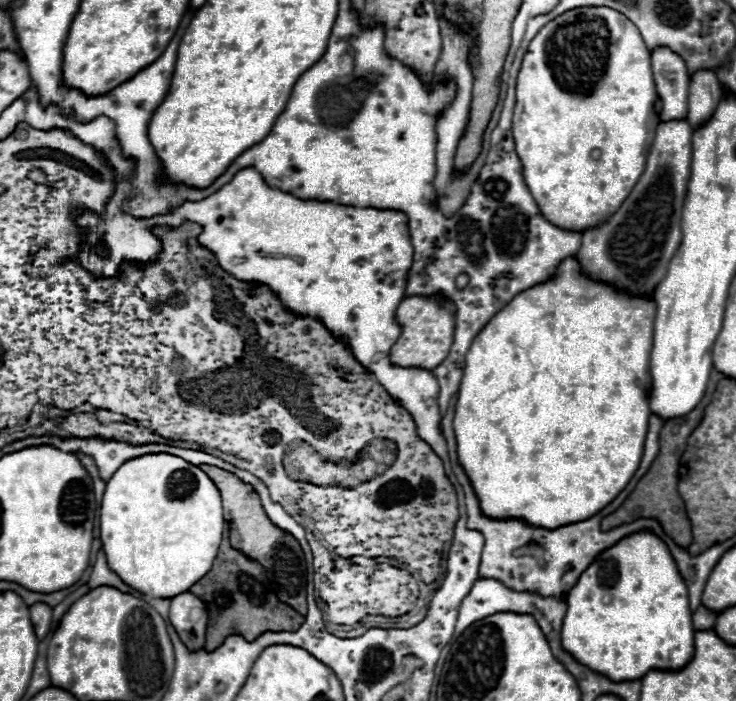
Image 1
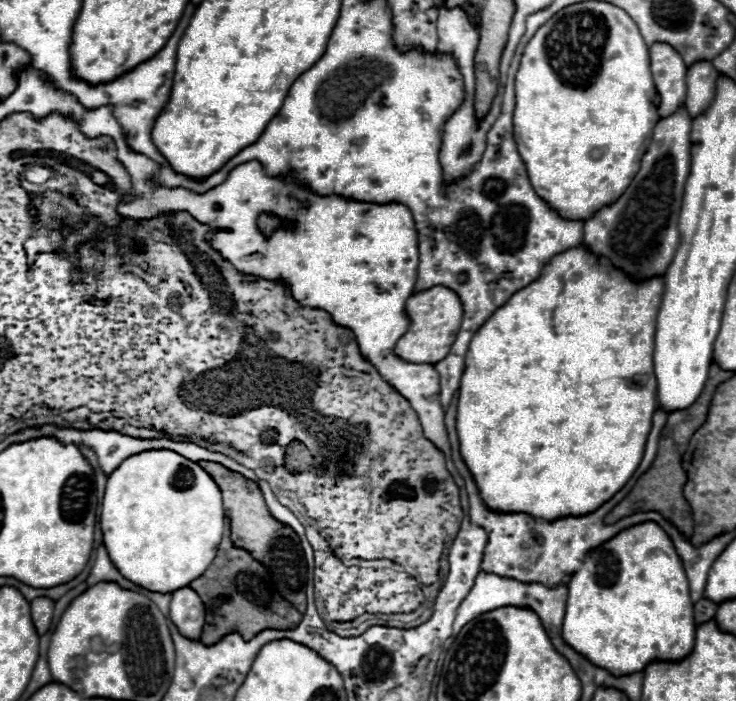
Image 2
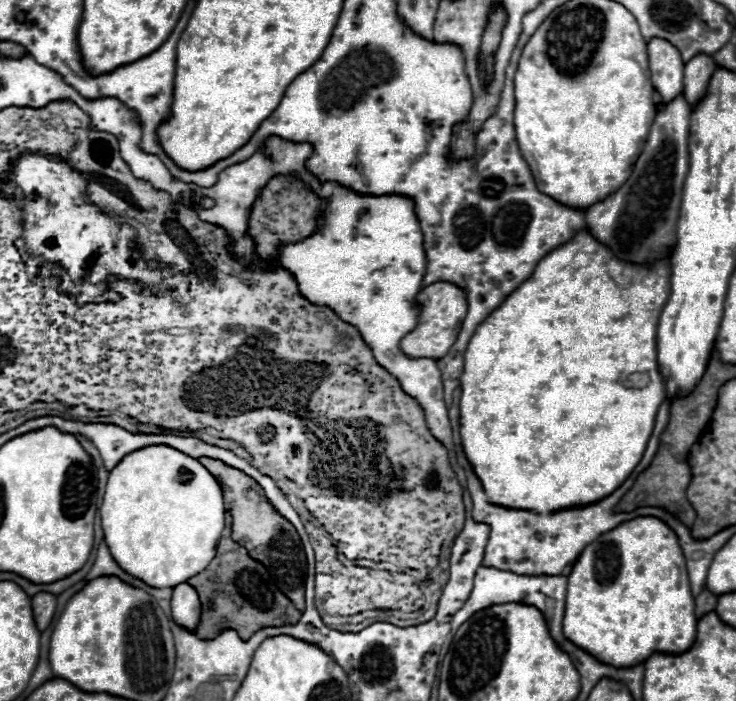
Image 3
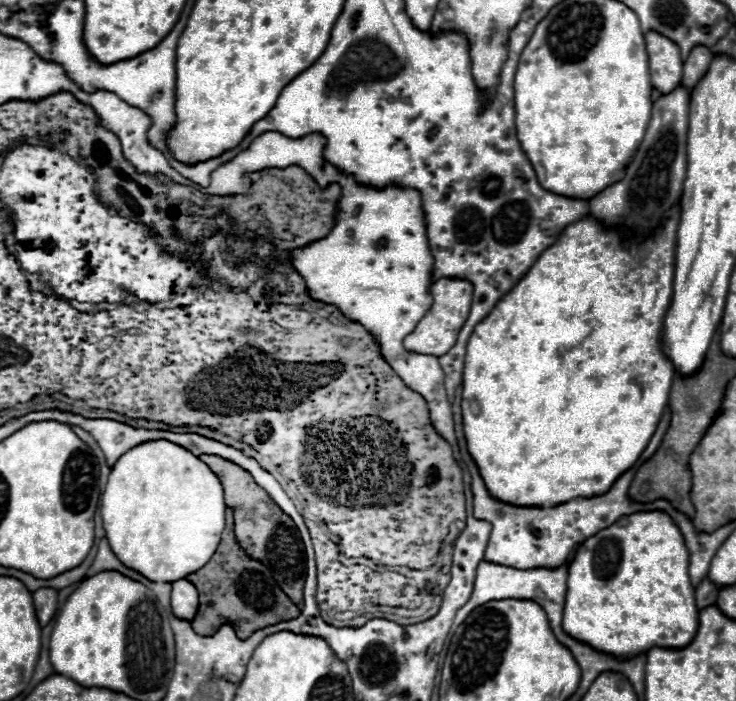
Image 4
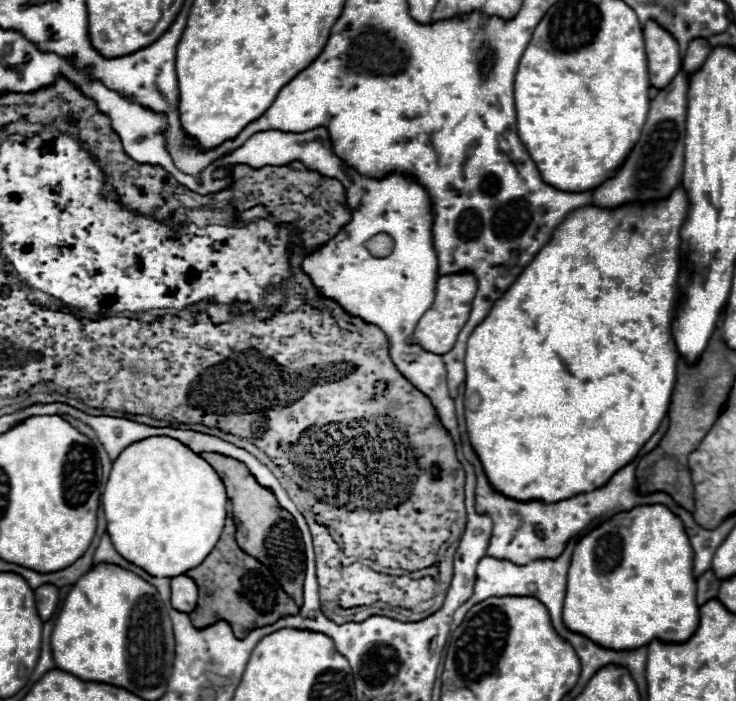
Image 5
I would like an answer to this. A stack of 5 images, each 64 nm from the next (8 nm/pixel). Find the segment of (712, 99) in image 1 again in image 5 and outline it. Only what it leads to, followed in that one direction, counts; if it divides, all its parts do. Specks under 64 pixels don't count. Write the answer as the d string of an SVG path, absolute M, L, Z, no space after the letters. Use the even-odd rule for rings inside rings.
M696 38L688 44L686 48L686 54L684 54L684 60L682 60L682 66L684 66L684 72L688 76L692 76L692 72L696 72L704 60L708 58L708 52L710 52L710 44L706 38Z

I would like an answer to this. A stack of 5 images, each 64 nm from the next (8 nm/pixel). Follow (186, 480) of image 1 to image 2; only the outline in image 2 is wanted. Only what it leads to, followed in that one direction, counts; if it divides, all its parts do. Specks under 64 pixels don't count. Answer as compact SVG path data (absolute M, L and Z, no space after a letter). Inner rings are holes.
M144 450L126 458L108 476L100 526L108 556L122 576L152 592L174 592L196 580L196 576L202 576L216 556L224 530L222 492L212 476L196 462L172 450Z

